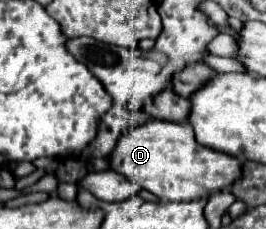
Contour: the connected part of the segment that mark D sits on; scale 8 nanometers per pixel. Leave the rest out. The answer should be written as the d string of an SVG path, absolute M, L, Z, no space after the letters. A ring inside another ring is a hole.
M147 119L143 125L131 125L119 137L109 161L113 171L125 175L131 183L137 183L137 187L151 191L163 201L209 197L213 191L231 187L241 175L241 161L199 145L187 121L161 123L161 119Z

